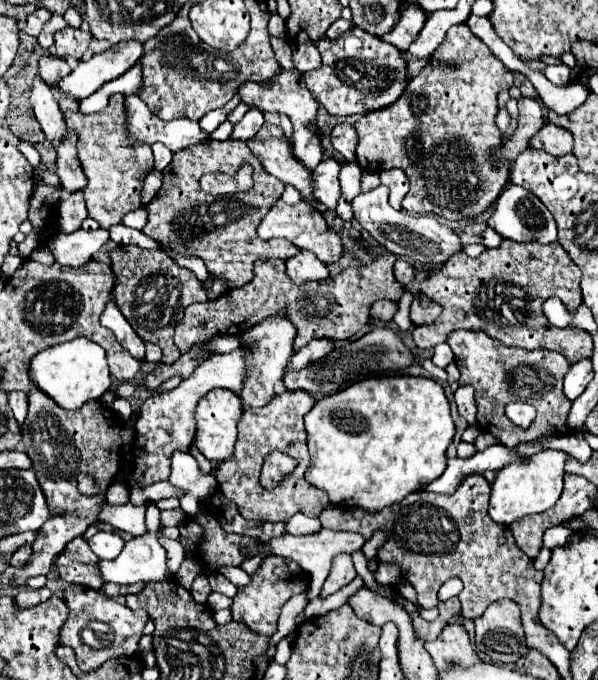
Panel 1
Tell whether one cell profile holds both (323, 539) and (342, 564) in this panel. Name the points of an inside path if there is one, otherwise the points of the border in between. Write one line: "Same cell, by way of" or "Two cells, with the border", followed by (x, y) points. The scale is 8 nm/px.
Two cells, with the border (319, 596), (321, 587), (330, 573), (334, 556), (351, 553)

